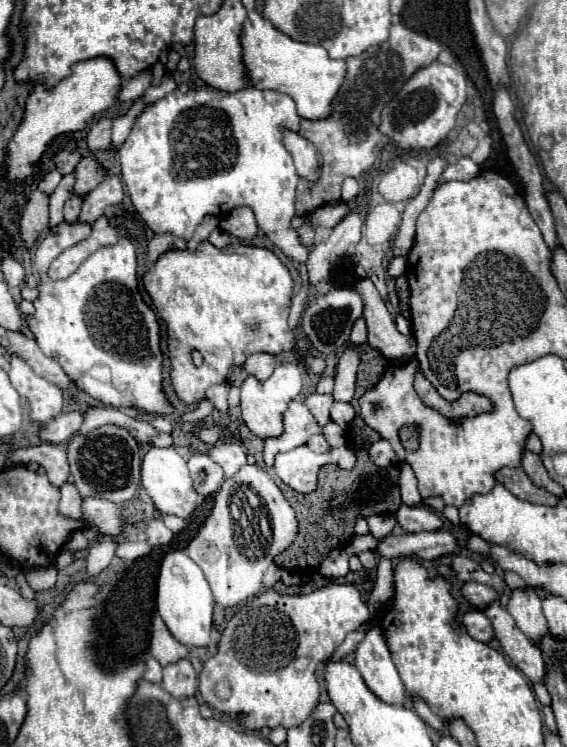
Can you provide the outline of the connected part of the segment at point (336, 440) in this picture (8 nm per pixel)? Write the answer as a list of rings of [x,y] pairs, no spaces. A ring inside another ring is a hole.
[[[329,422],[323,428],[323,436],[325,436],[325,440],[329,442],[331,448],[337,448],[337,446],[343,446],[345,444],[345,432],[335,422]]]

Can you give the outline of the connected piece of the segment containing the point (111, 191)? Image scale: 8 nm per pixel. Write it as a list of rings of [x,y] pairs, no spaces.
[[[109,172],[107,178],[89,192],[87,200],[83,202],[79,222],[93,224],[97,218],[101,218],[101,214],[107,206],[119,204],[121,200],[123,200],[123,182],[113,172]]]

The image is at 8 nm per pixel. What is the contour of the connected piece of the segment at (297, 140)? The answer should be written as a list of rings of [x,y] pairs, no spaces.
[[[293,132],[285,134],[285,146],[293,154],[299,176],[307,180],[315,180],[319,176],[319,166],[321,166],[321,156],[315,150],[315,146],[309,140]]]

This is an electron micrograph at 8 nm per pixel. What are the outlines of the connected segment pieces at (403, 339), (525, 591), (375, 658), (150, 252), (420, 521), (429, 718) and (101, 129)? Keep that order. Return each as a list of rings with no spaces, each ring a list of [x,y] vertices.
[[[369,276],[357,280],[353,290],[363,300],[363,318],[367,322],[367,342],[381,350],[381,354],[389,360],[405,362],[415,354],[415,340],[411,336],[403,336],[397,332],[393,316],[389,314],[383,298],[379,296],[375,284]]]
[[[517,588],[511,592],[509,614],[515,618],[519,630],[531,640],[539,642],[547,634],[547,622],[541,608],[541,598],[535,588]]]
[[[371,628],[365,640],[359,644],[355,652],[355,668],[383,702],[397,706],[405,702],[407,690],[391,660],[381,628]]]
[[[159,234],[159,236],[153,236],[147,244],[147,264],[153,264],[163,252],[167,250],[183,250],[185,248],[185,240],[181,238],[175,238],[175,236],[169,236],[169,234]]]
[[[425,504],[421,506],[401,506],[395,514],[397,524],[405,532],[427,532],[427,530],[439,530],[443,520]]]
[[[411,696],[411,702],[413,702],[413,708],[415,708],[415,712],[431,726],[431,728],[435,728],[435,730],[441,730],[443,728],[443,724],[441,724],[441,718],[437,718],[433,712],[431,712],[431,708],[423,702],[423,698],[421,696]]]
[[[101,118],[97,120],[89,134],[87,134],[87,146],[89,146],[89,152],[99,152],[99,150],[107,150],[109,148],[109,136],[111,136],[111,124],[113,120],[111,118]]]

